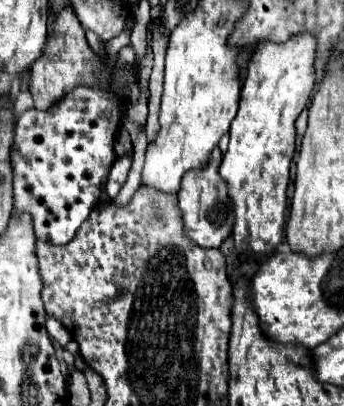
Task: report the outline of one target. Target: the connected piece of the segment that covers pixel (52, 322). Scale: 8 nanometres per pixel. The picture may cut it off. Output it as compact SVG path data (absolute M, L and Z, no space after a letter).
M47 315L47 323L45 323L45 327L47 327L47 333L59 343L59 345L67 345L69 341L71 341L71 333L53 317L53 315Z

